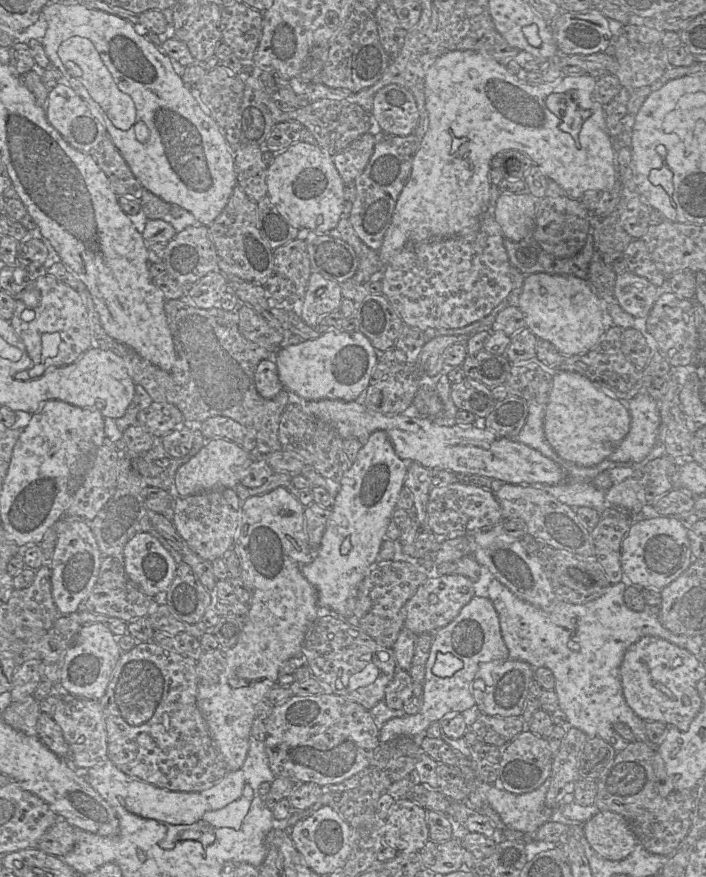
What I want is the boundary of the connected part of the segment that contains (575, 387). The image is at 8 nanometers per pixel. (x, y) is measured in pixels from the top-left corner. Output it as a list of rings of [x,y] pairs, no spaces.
[[[554,371],[545,408],[543,431],[549,445],[564,460],[591,467],[606,460],[628,434],[631,416],[625,404],[586,376]]]

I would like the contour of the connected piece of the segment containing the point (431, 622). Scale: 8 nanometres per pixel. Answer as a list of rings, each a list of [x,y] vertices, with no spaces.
[[[448,574],[428,578],[405,604],[404,627],[416,635],[434,633],[448,625],[474,596],[473,582],[466,576]]]

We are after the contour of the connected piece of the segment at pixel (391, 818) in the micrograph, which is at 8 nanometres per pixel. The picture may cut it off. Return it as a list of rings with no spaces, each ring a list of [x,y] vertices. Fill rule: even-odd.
[[[406,798],[395,800],[383,821],[383,837],[398,853],[419,851],[429,840],[425,809]]]

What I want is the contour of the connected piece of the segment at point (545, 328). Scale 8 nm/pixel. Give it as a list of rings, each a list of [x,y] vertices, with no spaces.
[[[547,273],[526,275],[518,307],[526,327],[538,339],[551,343],[562,355],[587,353],[606,331],[603,324],[604,303],[588,279]]]

